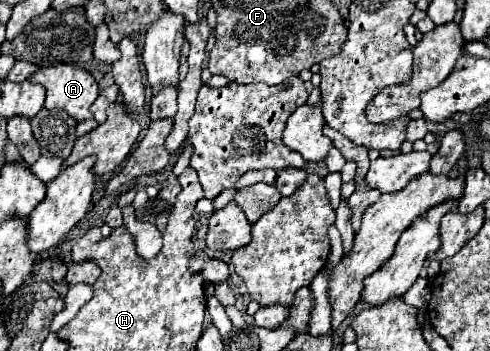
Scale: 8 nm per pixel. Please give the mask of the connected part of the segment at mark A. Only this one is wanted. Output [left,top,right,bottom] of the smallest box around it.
[28,63,100,121]

